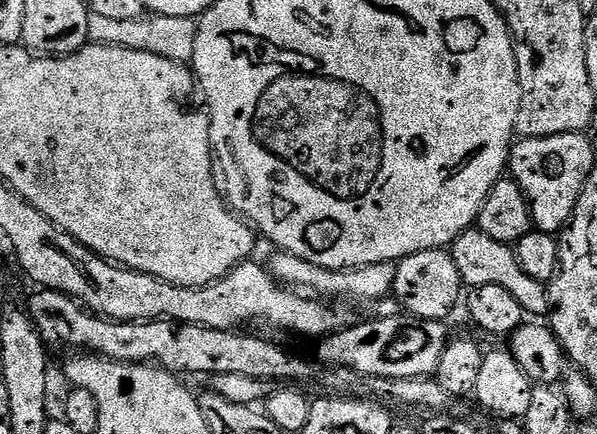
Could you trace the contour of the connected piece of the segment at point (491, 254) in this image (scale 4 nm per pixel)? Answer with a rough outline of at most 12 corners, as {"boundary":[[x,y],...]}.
{"boundary":[[478,229],[451,244],[461,284],[502,285],[529,316],[551,312],[548,287],[509,244]]}

